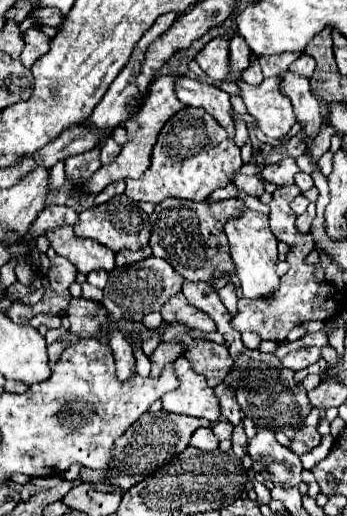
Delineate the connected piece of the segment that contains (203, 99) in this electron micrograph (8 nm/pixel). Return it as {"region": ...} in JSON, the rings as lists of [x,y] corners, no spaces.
{"region":[[[181,75],[177,79],[175,93],[177,93],[177,99],[183,105],[207,109],[207,113],[211,113],[225,127],[225,131],[229,133],[229,139],[233,139],[235,127],[233,127],[233,119],[229,115],[231,103],[229,103],[229,95],[227,93],[223,93],[215,85],[195,81],[195,79],[187,77],[187,75]]]}

